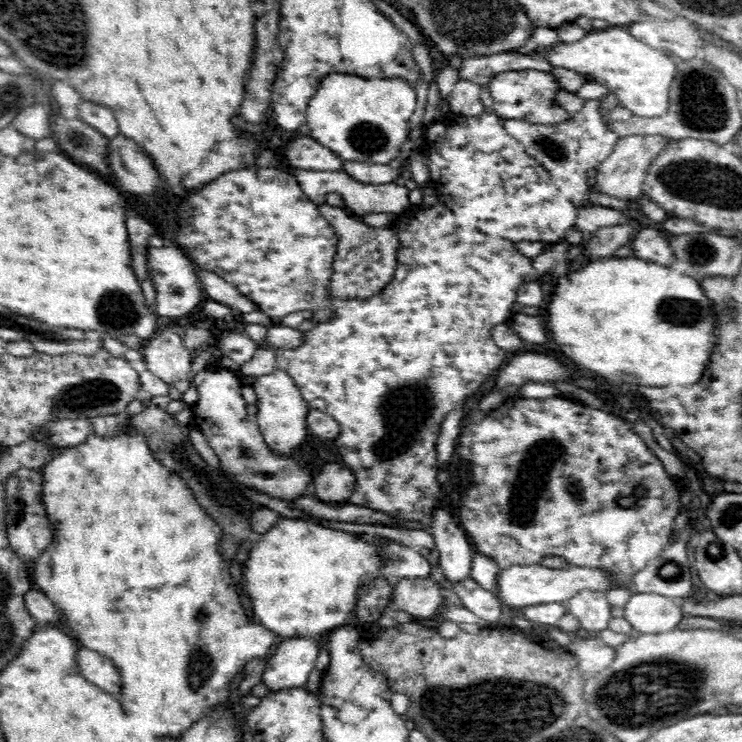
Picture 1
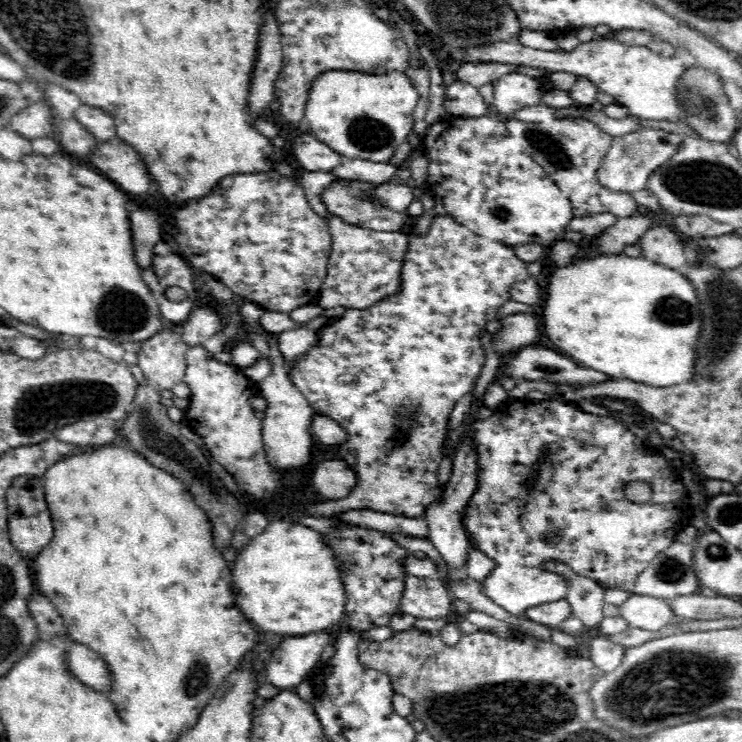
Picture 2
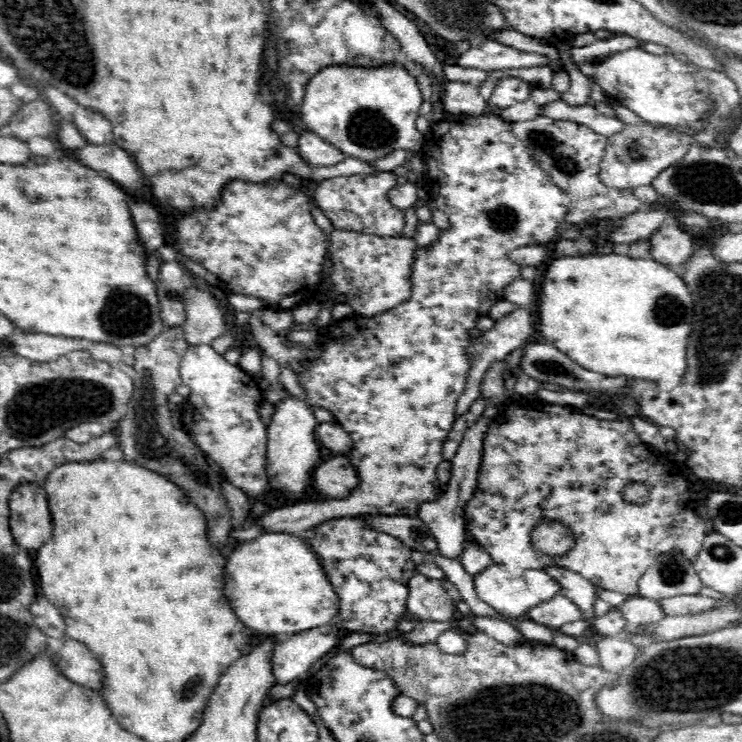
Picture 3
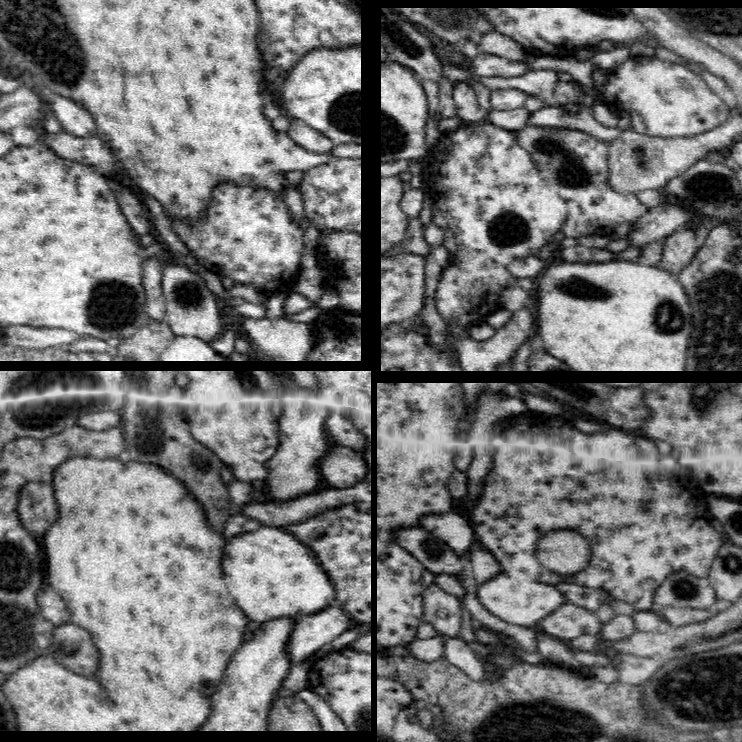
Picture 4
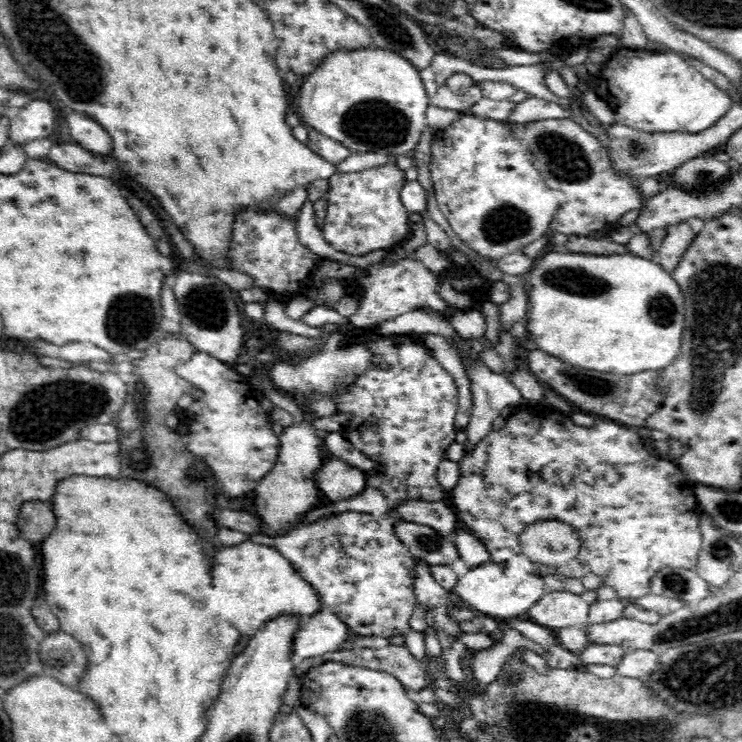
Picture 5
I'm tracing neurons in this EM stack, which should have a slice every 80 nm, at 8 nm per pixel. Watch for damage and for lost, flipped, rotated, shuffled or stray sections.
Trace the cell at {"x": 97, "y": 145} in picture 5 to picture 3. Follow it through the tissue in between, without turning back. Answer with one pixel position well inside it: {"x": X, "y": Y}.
{"x": 96, "y": 128}

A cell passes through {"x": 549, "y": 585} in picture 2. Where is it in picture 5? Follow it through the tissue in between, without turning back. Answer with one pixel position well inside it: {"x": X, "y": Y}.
{"x": 489, "y": 588}

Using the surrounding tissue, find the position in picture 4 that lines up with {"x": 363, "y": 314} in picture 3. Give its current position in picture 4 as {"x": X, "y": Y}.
{"x": 347, "y": 303}

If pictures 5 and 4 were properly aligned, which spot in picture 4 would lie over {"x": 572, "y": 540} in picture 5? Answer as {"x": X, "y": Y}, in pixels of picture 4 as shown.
{"x": 583, "y": 551}

